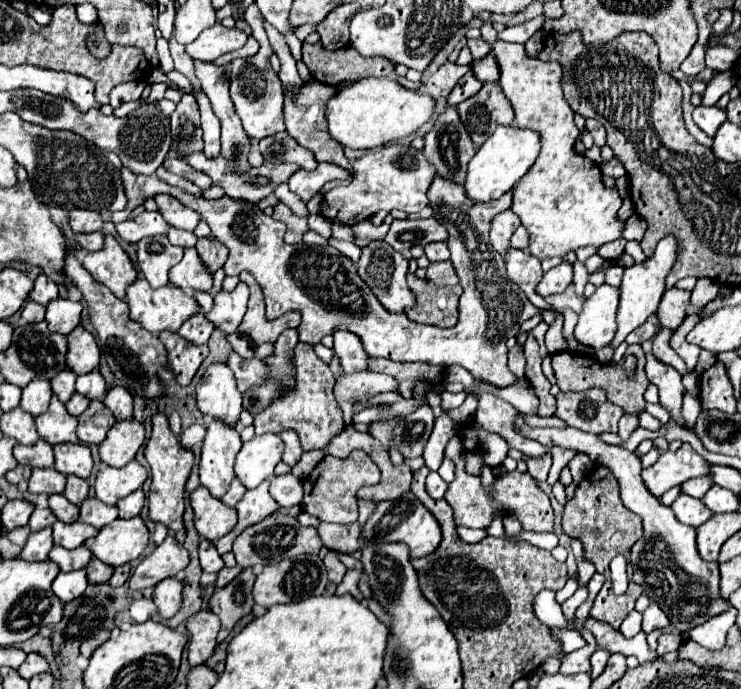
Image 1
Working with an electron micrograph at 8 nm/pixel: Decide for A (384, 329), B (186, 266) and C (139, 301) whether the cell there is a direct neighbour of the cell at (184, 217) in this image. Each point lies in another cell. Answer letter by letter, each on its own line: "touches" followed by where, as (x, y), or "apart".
A: touches (180, 202)
B: apart
C: apart

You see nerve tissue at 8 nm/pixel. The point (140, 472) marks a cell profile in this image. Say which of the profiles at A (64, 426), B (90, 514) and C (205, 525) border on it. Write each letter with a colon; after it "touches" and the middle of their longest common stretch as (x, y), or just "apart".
A: apart
B: touches (105, 502)
C: apart

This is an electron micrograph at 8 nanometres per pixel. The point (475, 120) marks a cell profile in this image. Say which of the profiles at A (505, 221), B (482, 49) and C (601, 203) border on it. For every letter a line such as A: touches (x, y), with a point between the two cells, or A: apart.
A: apart
B: apart
C: touches (508, 100)

